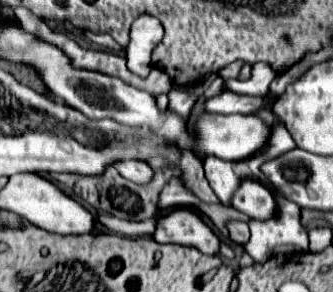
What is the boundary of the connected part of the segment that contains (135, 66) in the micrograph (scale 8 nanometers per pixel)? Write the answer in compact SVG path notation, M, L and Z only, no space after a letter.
M139 16L131 26L131 40L125 48L127 52L127 66L139 74L141 78L147 78L151 72L151 52L163 38L163 26L155 16Z

